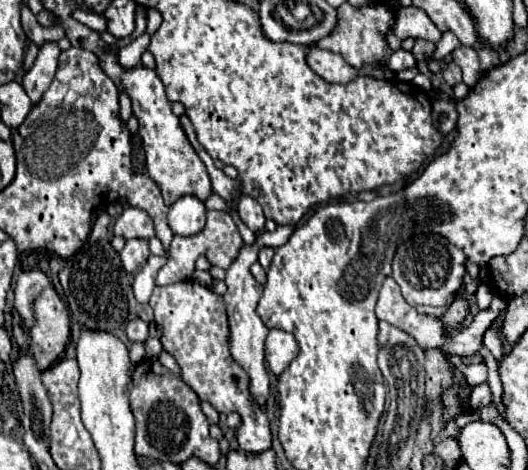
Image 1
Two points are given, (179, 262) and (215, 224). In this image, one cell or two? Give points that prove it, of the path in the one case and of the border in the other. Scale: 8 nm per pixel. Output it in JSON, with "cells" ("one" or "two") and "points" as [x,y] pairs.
{"cells":"one","points":[[205,240]]}

